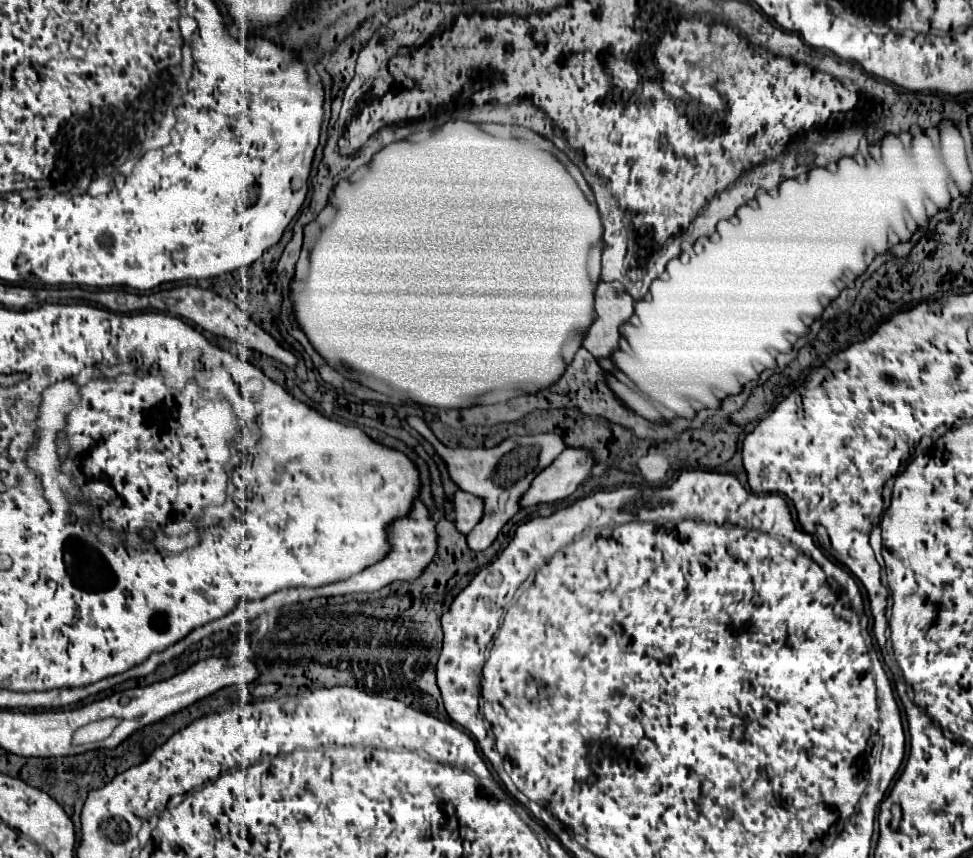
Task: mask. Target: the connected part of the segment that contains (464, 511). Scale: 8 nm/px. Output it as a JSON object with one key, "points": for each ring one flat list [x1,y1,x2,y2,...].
{"points":[[456,491,454,495,454,511,456,511,456,529,462,535,468,535,472,527,480,521,482,515,482,503,474,495,468,495,464,491]]}

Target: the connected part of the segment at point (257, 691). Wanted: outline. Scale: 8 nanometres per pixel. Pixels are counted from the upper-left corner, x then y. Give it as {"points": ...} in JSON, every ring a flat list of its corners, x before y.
{"points":[[273,683,259,684,250,689,250,693,254,698,268,698,272,697,279,689,279,686]]}

